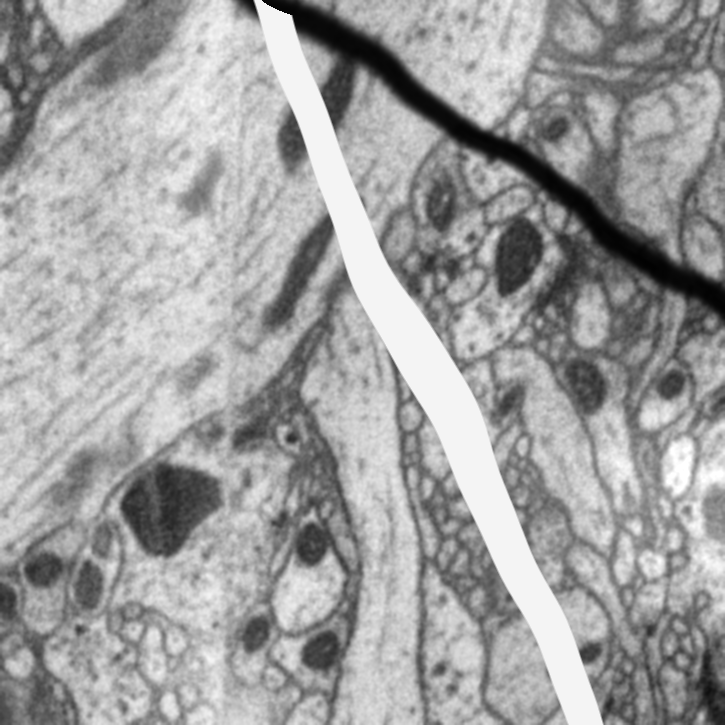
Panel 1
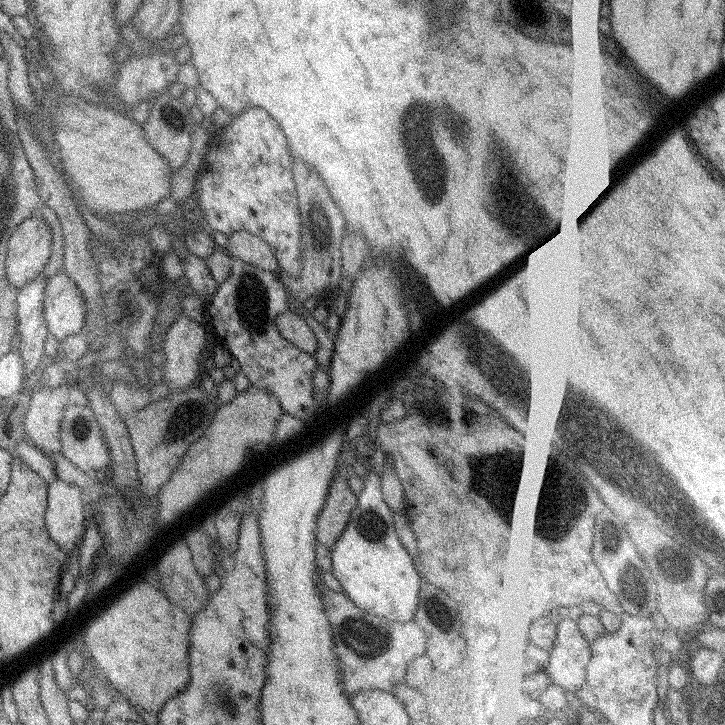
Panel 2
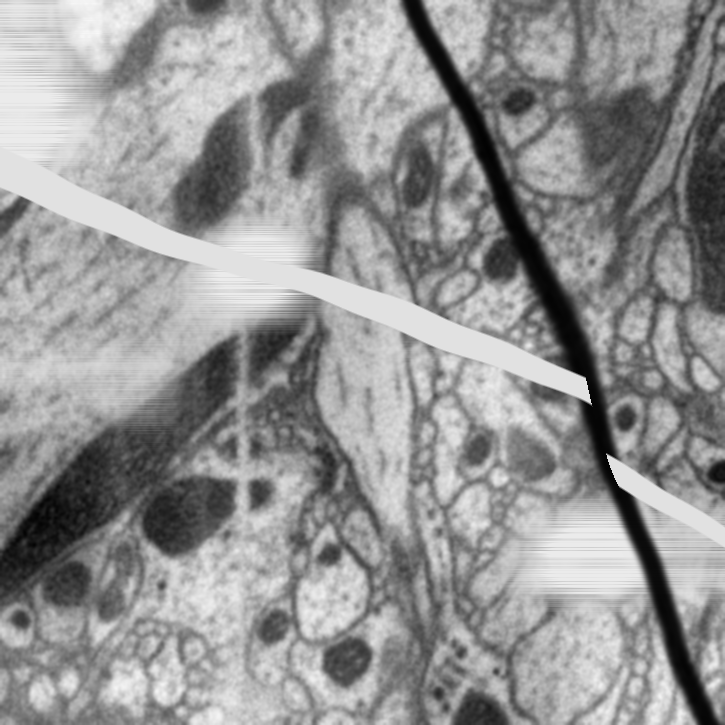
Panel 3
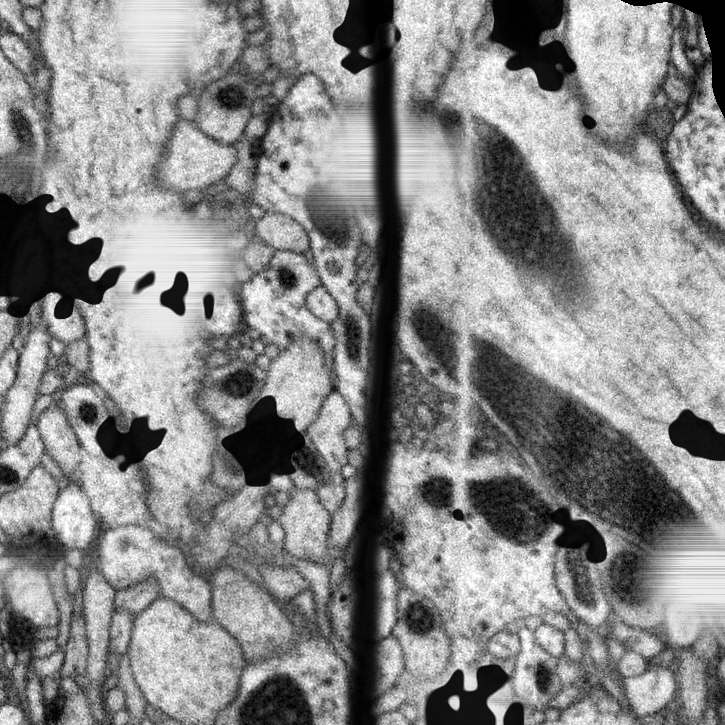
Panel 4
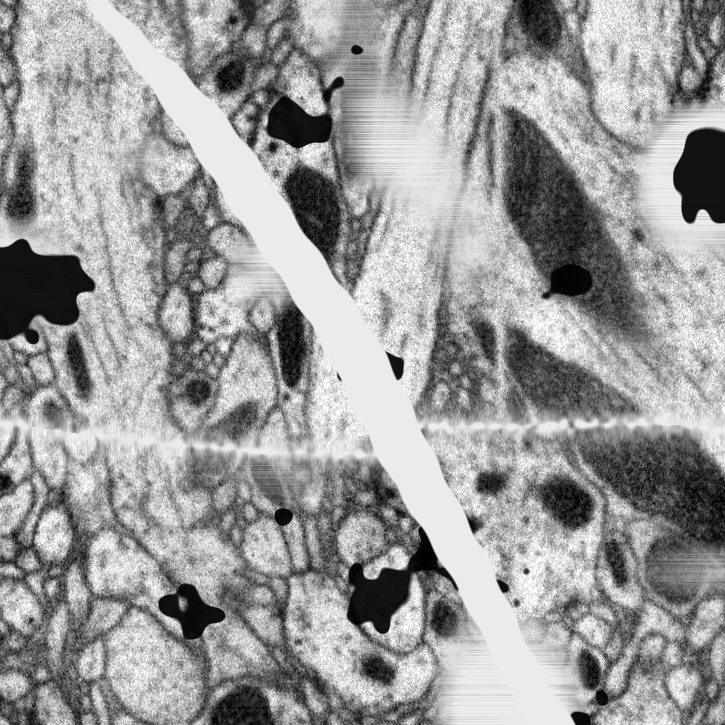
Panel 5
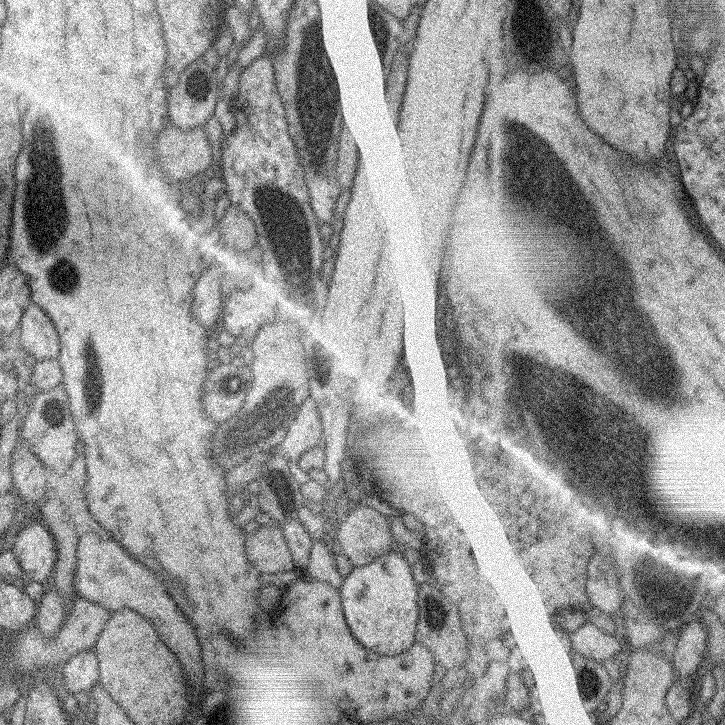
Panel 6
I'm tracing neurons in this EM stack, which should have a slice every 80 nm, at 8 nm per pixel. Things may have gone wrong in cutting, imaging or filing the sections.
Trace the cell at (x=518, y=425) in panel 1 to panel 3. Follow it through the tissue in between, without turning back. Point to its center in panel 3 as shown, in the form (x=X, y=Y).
(x=469, y=516)

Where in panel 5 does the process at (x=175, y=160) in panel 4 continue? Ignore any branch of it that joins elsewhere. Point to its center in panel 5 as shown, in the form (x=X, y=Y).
(x=167, y=170)

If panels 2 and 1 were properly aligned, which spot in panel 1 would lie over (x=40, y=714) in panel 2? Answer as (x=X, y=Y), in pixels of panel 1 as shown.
(x=664, y=724)

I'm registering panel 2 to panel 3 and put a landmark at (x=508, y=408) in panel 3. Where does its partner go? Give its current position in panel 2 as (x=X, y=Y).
(x=239, y=432)

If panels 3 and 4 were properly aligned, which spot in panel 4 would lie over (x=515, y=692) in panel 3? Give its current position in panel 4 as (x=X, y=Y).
(x=241, y=684)

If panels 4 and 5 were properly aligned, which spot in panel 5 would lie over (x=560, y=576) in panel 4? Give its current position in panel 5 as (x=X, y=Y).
(x=607, y=564)

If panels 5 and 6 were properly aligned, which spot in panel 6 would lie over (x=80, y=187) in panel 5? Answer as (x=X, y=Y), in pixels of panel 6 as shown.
(x=103, y=185)

